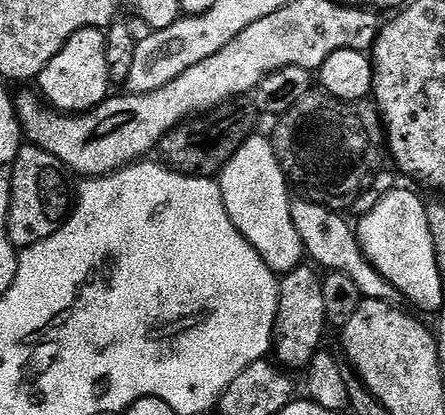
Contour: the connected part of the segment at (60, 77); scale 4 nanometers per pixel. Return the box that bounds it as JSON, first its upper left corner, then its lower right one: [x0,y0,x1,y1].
[34,27,110,113]

